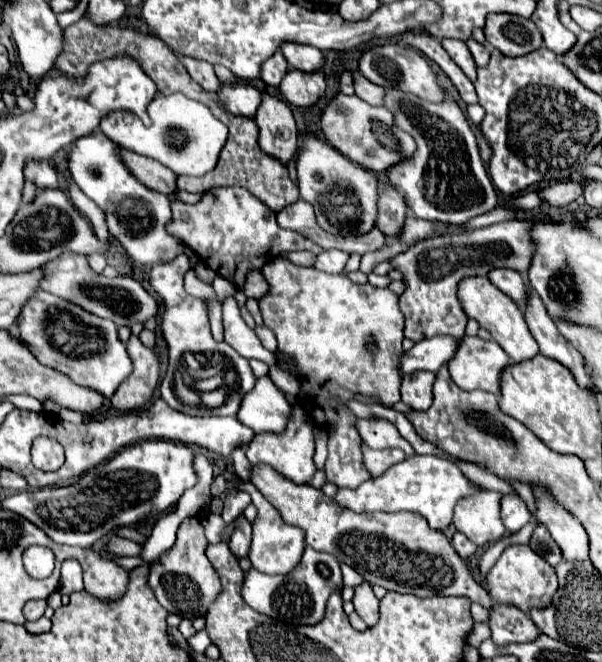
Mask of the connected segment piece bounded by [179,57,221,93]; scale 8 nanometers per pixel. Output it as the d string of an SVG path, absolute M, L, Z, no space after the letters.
M179 57L181 63L185 65L185 69L189 71L189 75L205 89L211 93L217 93L221 89L221 81L215 75L213 65L207 65L205 61L189 61L187 57Z

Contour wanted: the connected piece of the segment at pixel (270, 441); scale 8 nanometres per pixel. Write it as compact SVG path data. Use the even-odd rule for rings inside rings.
M293 405L289 423L281 433L257 433L247 445L249 463L253 463L253 465L255 463L267 463L295 483L307 483L313 477L313 473L317 471L315 463L313 463L313 453L315 453L313 421L305 413L305 409L299 405Z

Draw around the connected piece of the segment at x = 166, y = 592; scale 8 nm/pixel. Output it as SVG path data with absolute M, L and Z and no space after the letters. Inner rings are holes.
M197 517L185 519L177 531L175 545L165 555L165 567L161 561L151 565L149 573L149 587L155 591L157 601L175 615L181 615L183 619L195 619L199 615L205 615L211 601L219 595L221 583L219 575L211 569L211 563L205 555L207 539L203 533L203 527ZM163 575L165 575L165 587L163 587Z

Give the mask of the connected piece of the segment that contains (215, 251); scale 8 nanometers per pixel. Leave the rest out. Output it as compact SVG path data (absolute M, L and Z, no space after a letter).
M215 187L203 195L195 205L181 201L171 203L173 223L167 225L175 237L183 239L189 249L219 277L231 281L235 287L245 285L249 271L259 271L267 261L289 251L313 251L323 253L319 245L309 241L299 233L281 229L275 221L275 211L271 211L263 201L243 187Z

